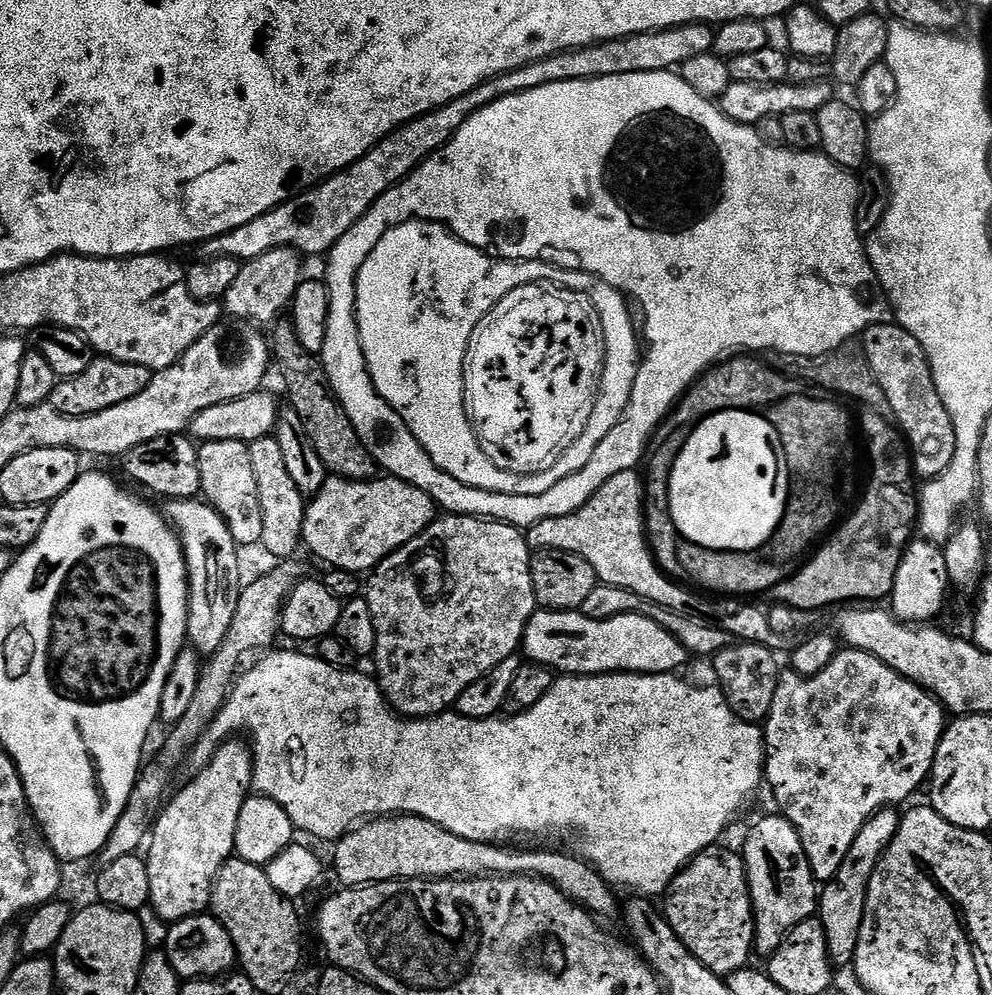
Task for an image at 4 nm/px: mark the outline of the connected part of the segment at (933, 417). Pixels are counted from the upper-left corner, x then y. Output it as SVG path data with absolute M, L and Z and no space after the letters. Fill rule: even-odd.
M889 322L864 329L862 343L870 370L874 370L874 378L878 378L882 390L886 390L886 398L890 398L894 420L900 423L902 431L909 431L906 444L915 475L924 482L941 476L946 466L950 466L950 458L954 458L954 426L942 398L938 396L925 351L918 346L918 338L899 324Z

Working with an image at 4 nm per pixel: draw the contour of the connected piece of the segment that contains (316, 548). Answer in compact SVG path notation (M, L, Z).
M329 475L328 481L322 486L322 490L318 490L318 494L311 497L307 501L304 509L304 525L302 526L302 534L304 535L302 544L305 549L309 548L314 555L320 560L325 560L325 565L333 568L341 568L347 572L354 572L357 574L371 573L372 569L378 567L381 562L392 555L402 546L406 546L406 542L410 542L414 538L418 538L418 534L422 534L431 526L432 521L437 519L438 506L430 498L430 494L426 494L422 490L418 490L418 486L410 486L401 480L394 480L391 478L375 478L370 480L346 480L341 476Z

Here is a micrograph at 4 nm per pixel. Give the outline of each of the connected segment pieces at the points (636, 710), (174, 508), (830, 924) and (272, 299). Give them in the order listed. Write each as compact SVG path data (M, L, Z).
M277 650L269 651L267 654L261 656L258 663L250 670L241 672L236 678L236 684L232 687L232 692L228 699L225 700L222 710L214 718L214 722L208 725L204 732L204 736L199 742L194 745L190 760L196 763L196 766L203 766L210 762L210 758L216 753L217 748L224 743L225 740L235 737L237 734L244 734L240 732L248 731L252 735L250 739L250 747L254 757L254 788L261 796L269 796L274 798L274 802L278 802L278 806L282 806L286 810L286 814L290 814L290 822L301 833L309 832L316 840L329 840L335 842L340 840L347 832L352 831L361 822L367 822L378 816L421 816L430 822L434 822L438 826L442 826L446 830L450 830L450 834L458 834L458 838L466 838L467 840L483 840L485 842L495 841L496 836L508 836L511 832L549 832L552 836L576 836L576 840L580 843L578 849L579 855L587 860L592 867L597 868L602 874L602 878L607 880L609 884L615 886L617 889L629 888L629 893L635 894L637 897L656 898L668 891L672 884L672 880L676 877L680 869L685 868L690 860L693 860L700 852L705 852L707 848L713 847L717 843L716 840L728 828L728 823L739 814L744 808L744 803L759 790L760 784L762 788L762 781L764 780L764 734L760 724L751 724L742 718L738 718L738 714L734 714L734 710L728 705L728 699L724 697L724 693L720 691L719 687L711 686L712 688L695 688L692 684L687 684L684 680L679 680L681 677L676 674L665 674L662 676L650 676L642 672L606 672L602 676L569 676L567 674L561 675L559 679L553 683L552 688L547 694L540 699L532 708L526 709L524 712L515 713L516 720L500 720L501 718L493 718L491 720L471 720L459 714L441 714L439 716L430 716L427 718L405 718L399 712L393 710L388 701L384 698L384 693L380 691L380 685L371 675L363 676L360 670L345 670L343 668L335 668L330 666L324 660L321 660L319 655L312 654L307 656L304 652L276 652Z
M203 498L195 500L164 500L162 515L180 537L184 561L188 571L188 639L187 643L201 657L207 658L222 646L222 638L234 622L238 598L242 587L240 580L241 549L234 542L234 534L226 522Z
M895 807L878 810L862 826L858 838L854 838L854 846L850 846L850 854L846 854L846 862L838 866L835 880L827 881L818 896L818 919L826 930L826 946L830 952L833 965L851 965L856 955L858 934L862 926L862 918L866 910L866 894L870 886L870 878L884 857L884 851L898 834L901 813Z
M275 248L253 260L245 260L238 270L238 278L222 297L222 308L229 317L247 320L257 326L271 325L285 315L301 280L305 279L305 261L295 248Z

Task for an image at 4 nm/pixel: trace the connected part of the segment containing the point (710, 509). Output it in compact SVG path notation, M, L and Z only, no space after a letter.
M719 411L704 416L687 433L684 449L678 454L674 470L670 474L670 514L681 537L687 539L690 544L697 544L716 553L754 552L760 549L760 540L764 540L764 536L772 532L772 524L776 524L777 518L780 517L780 508L784 508L784 460L780 457L780 444L776 444L776 436L772 436L772 428L768 428L768 424L760 424L760 420L752 420L752 416L724 416Z

